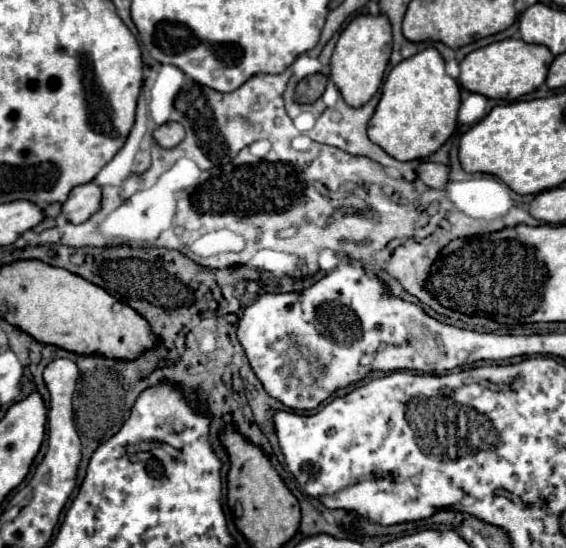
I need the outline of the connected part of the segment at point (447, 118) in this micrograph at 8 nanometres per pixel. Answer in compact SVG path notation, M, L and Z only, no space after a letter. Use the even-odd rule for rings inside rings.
M427 47L389 71L377 109L367 125L369 139L399 161L425 159L455 131L459 105L459 83L447 75L441 53L435 47Z

